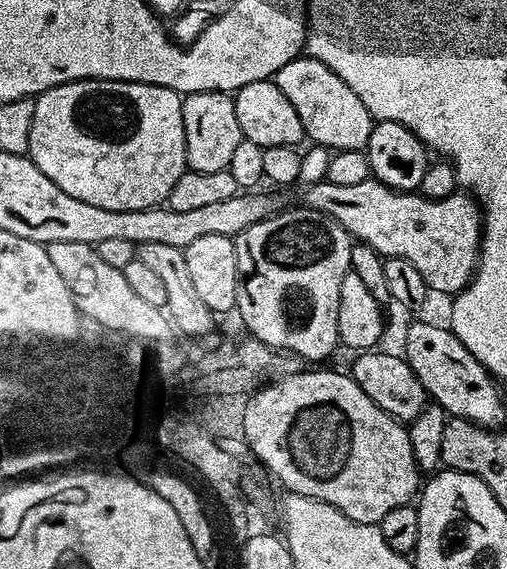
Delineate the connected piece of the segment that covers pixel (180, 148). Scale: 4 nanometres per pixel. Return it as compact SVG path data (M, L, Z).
M88 78L59 84L35 99L28 157L47 180L55 180L75 200L112 210L160 206L168 199L171 188L175 188L175 180L187 169L181 99L182 95L171 88L146 82Z

